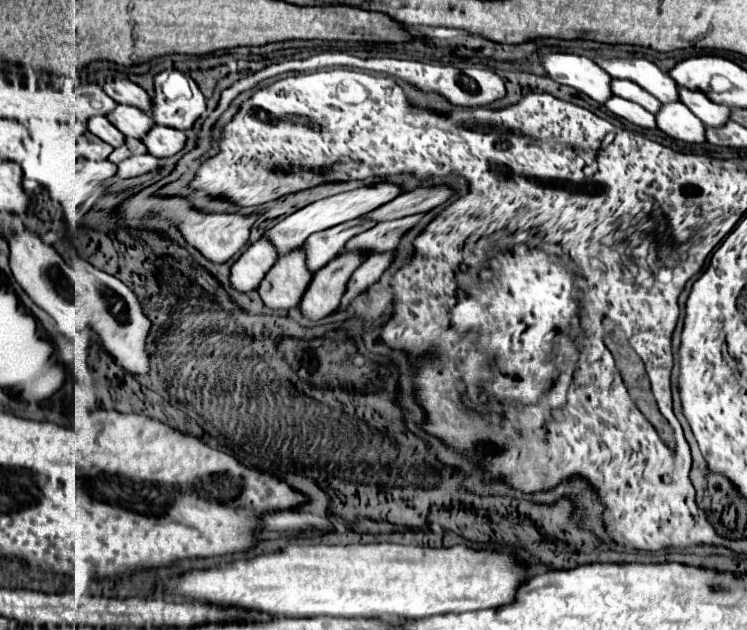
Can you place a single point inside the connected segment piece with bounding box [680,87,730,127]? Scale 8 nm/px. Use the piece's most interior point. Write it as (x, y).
(710, 114)

